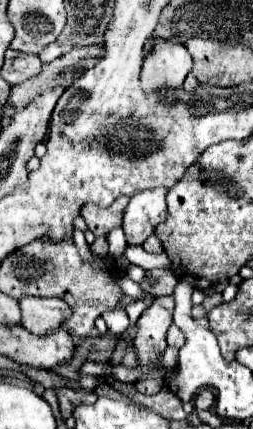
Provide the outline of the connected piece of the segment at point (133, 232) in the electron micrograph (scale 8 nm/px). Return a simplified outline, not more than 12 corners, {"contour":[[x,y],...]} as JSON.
{"contour":[[166,190],[130,198],[124,212],[128,244],[140,246],[166,220]]}

